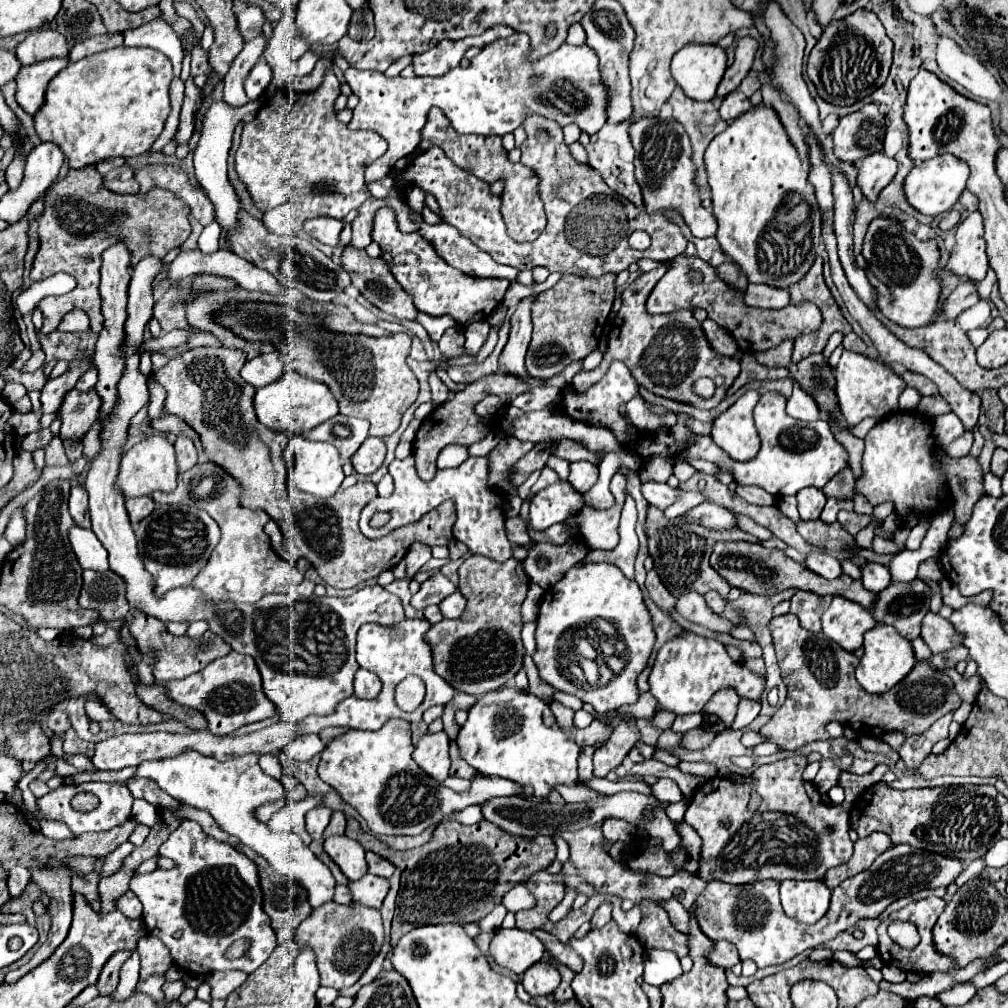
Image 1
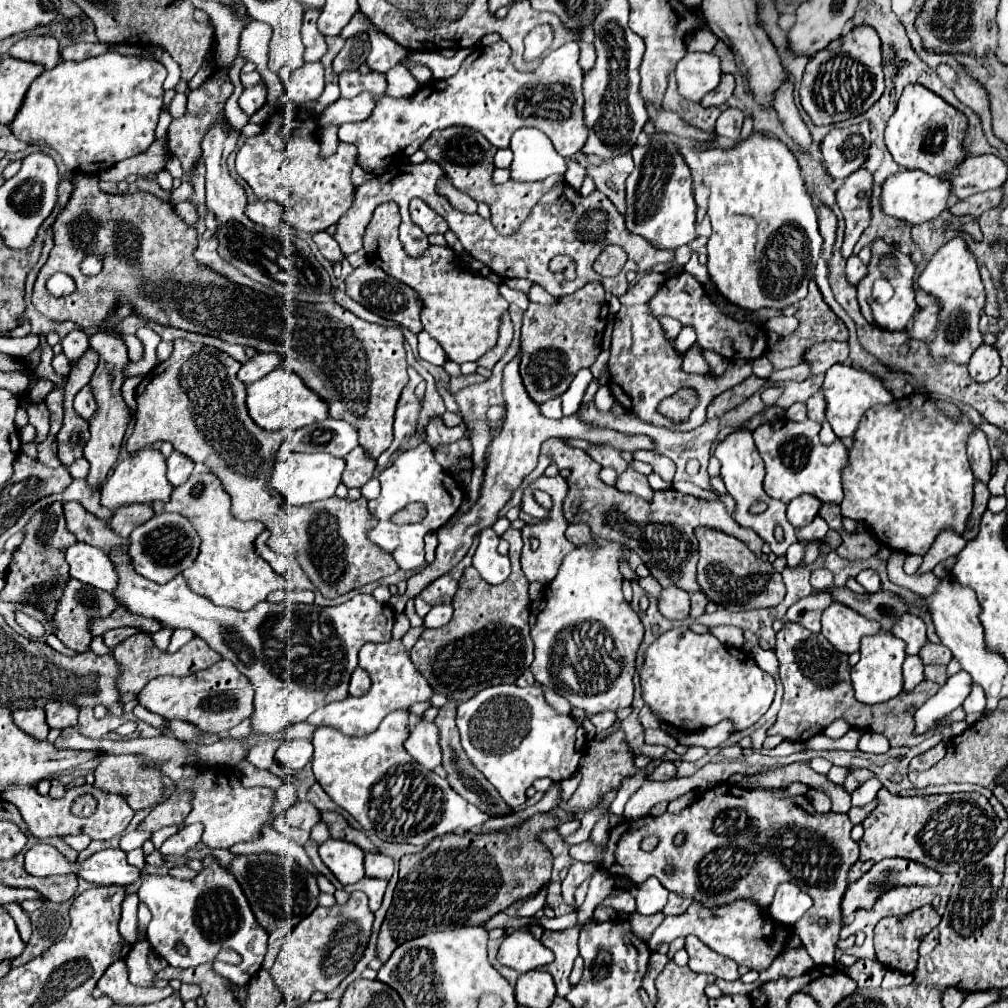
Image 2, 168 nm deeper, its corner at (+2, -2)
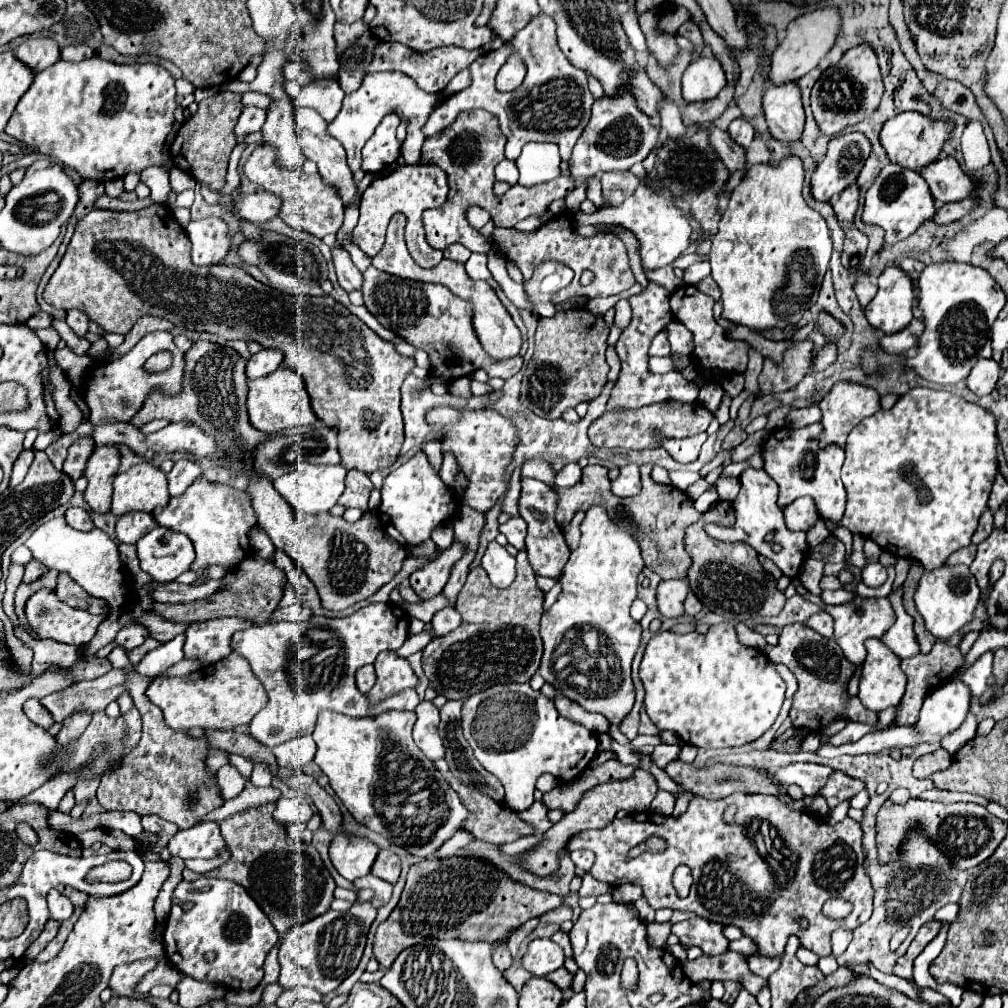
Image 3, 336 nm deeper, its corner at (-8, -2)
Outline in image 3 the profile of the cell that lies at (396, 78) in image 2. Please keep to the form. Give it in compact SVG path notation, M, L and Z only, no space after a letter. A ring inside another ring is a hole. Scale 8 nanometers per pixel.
M374 72L374 74L368 74L364 78L362 86L356 92L346 94L340 114L328 124L328 132L342 142L342 146L346 148L346 154L348 154L350 170L358 172L360 166L362 166L360 150L362 150L364 142L370 138L370 134L376 130L376 126L380 124L380 120L388 112L396 112L400 118L408 118L410 120L410 126L408 126L401 153L406 162L405 164L415 165L420 161L422 144L424 144L424 134L420 132L420 128L424 126L424 120L428 118L428 112L432 112L432 108L438 102L440 102L438 96L422 92L418 88L418 84L410 76L406 76L402 72Z

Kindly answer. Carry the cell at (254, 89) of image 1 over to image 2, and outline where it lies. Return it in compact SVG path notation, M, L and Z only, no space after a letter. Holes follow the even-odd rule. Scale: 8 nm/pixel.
M254 86L248 88L240 94L238 98L238 106L242 108L242 112L246 116L252 116L256 110L260 110L266 104L266 88L264 86Z

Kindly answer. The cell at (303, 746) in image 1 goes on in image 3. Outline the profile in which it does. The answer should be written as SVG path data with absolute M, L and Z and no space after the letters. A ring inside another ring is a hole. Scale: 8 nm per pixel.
M300 736L300 738L292 738L292 740L276 746L272 752L274 752L280 768L302 770L316 756L316 742L312 740L312 736Z

